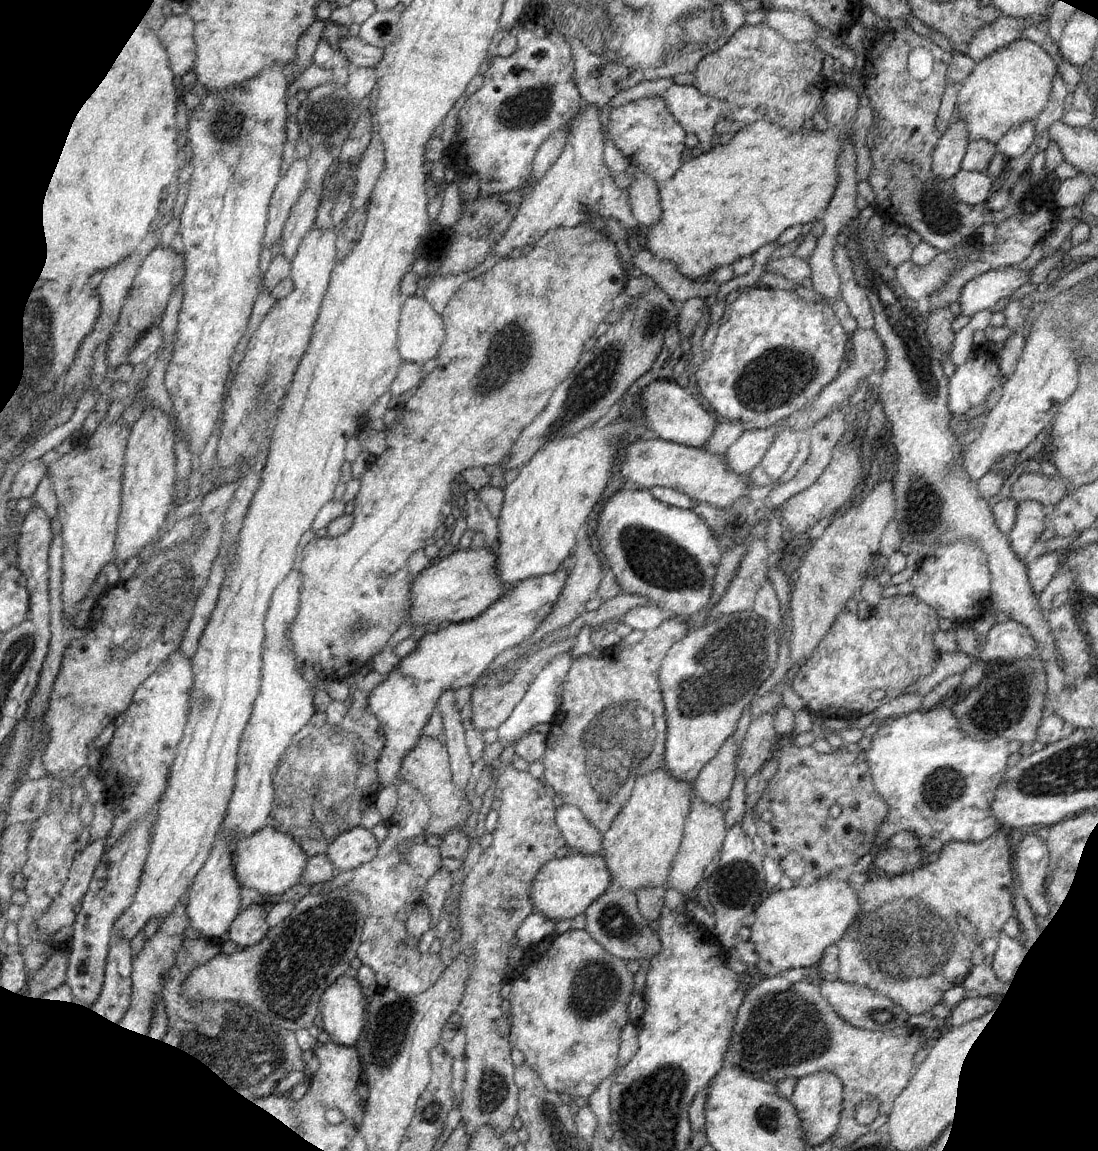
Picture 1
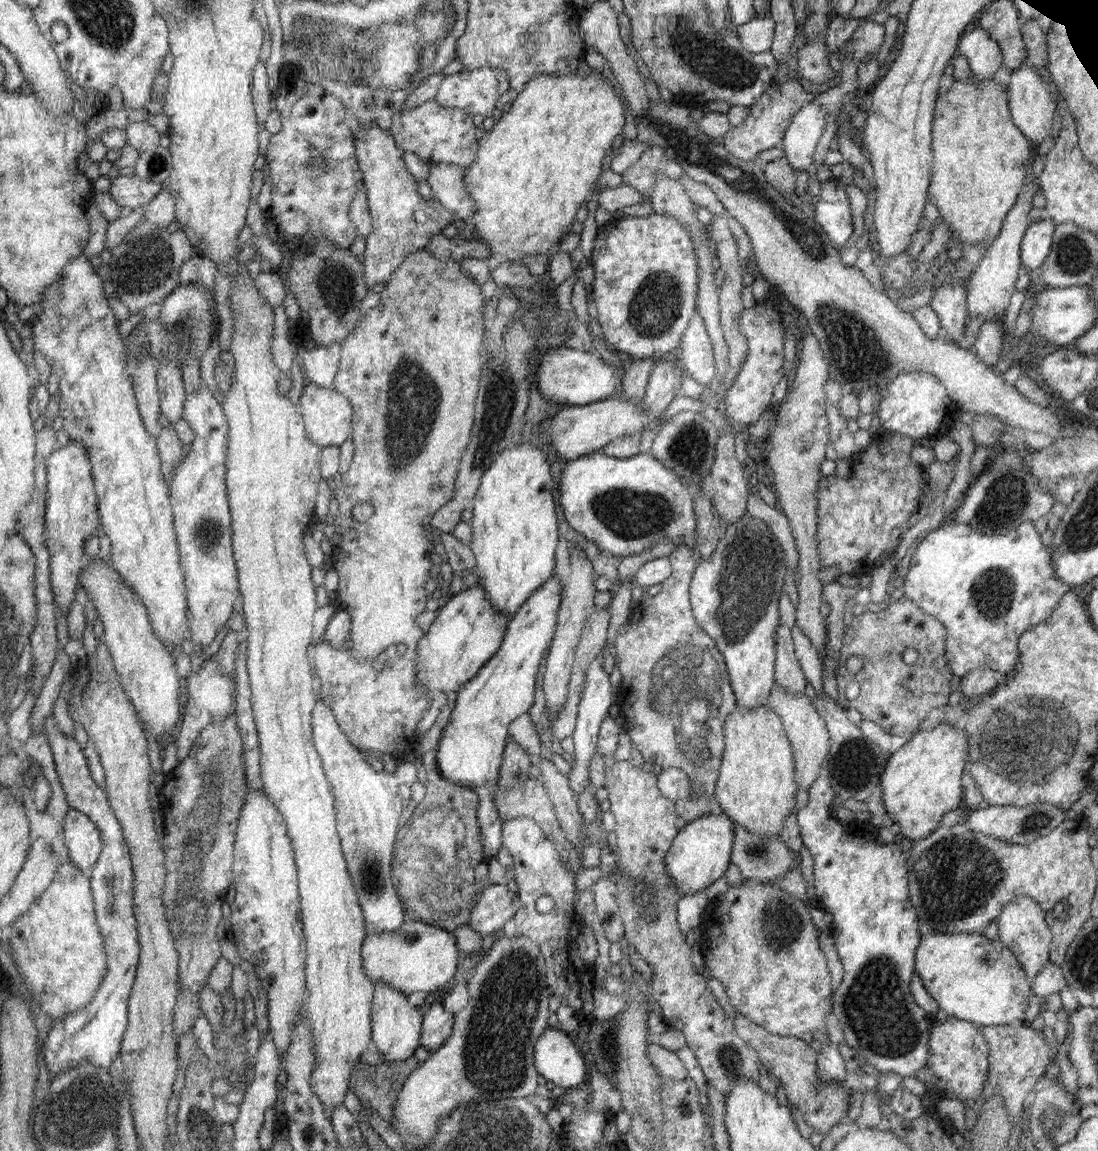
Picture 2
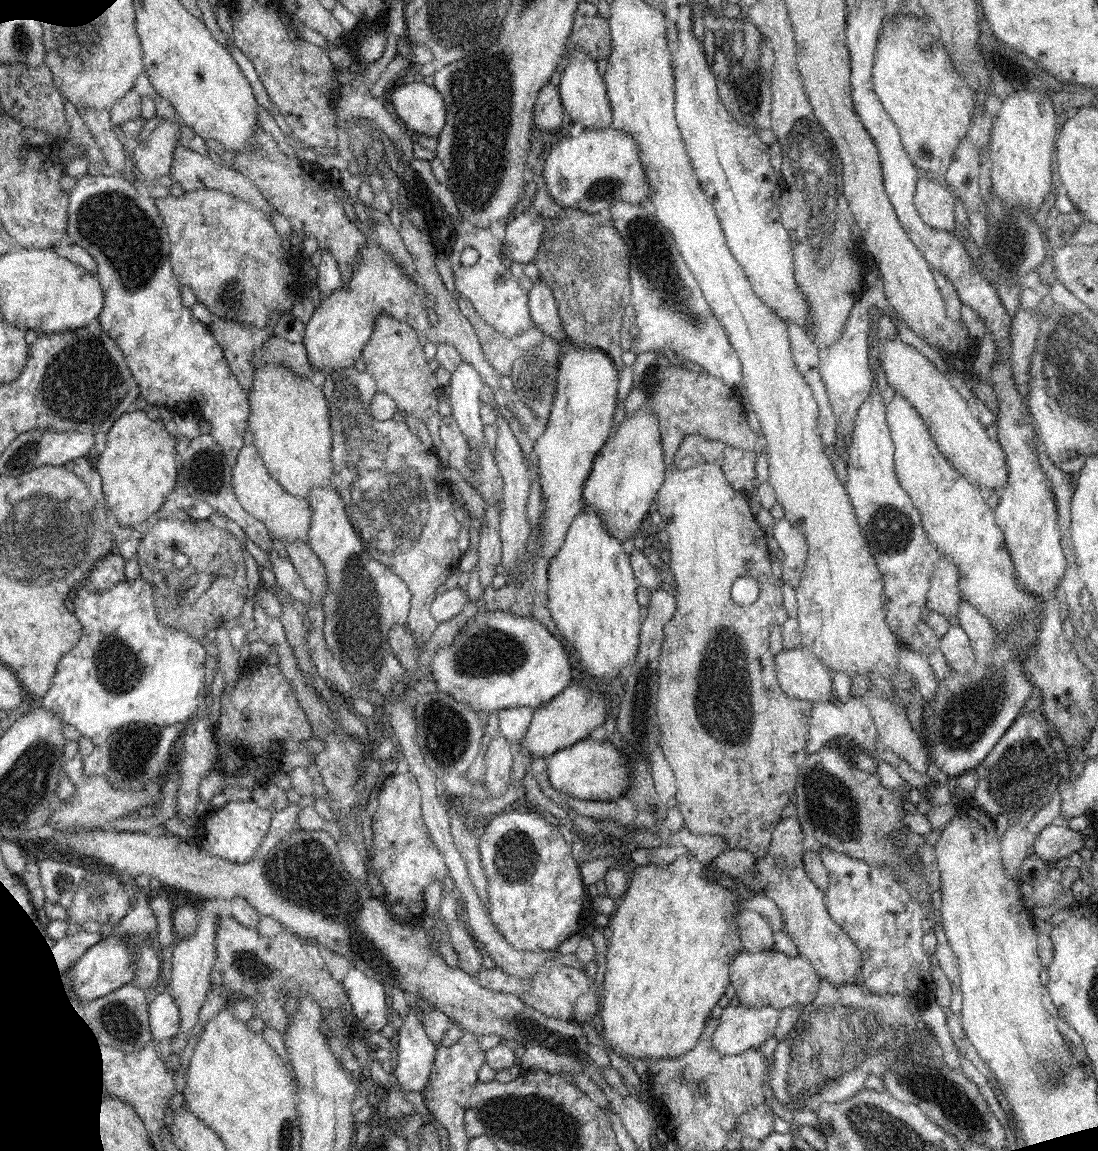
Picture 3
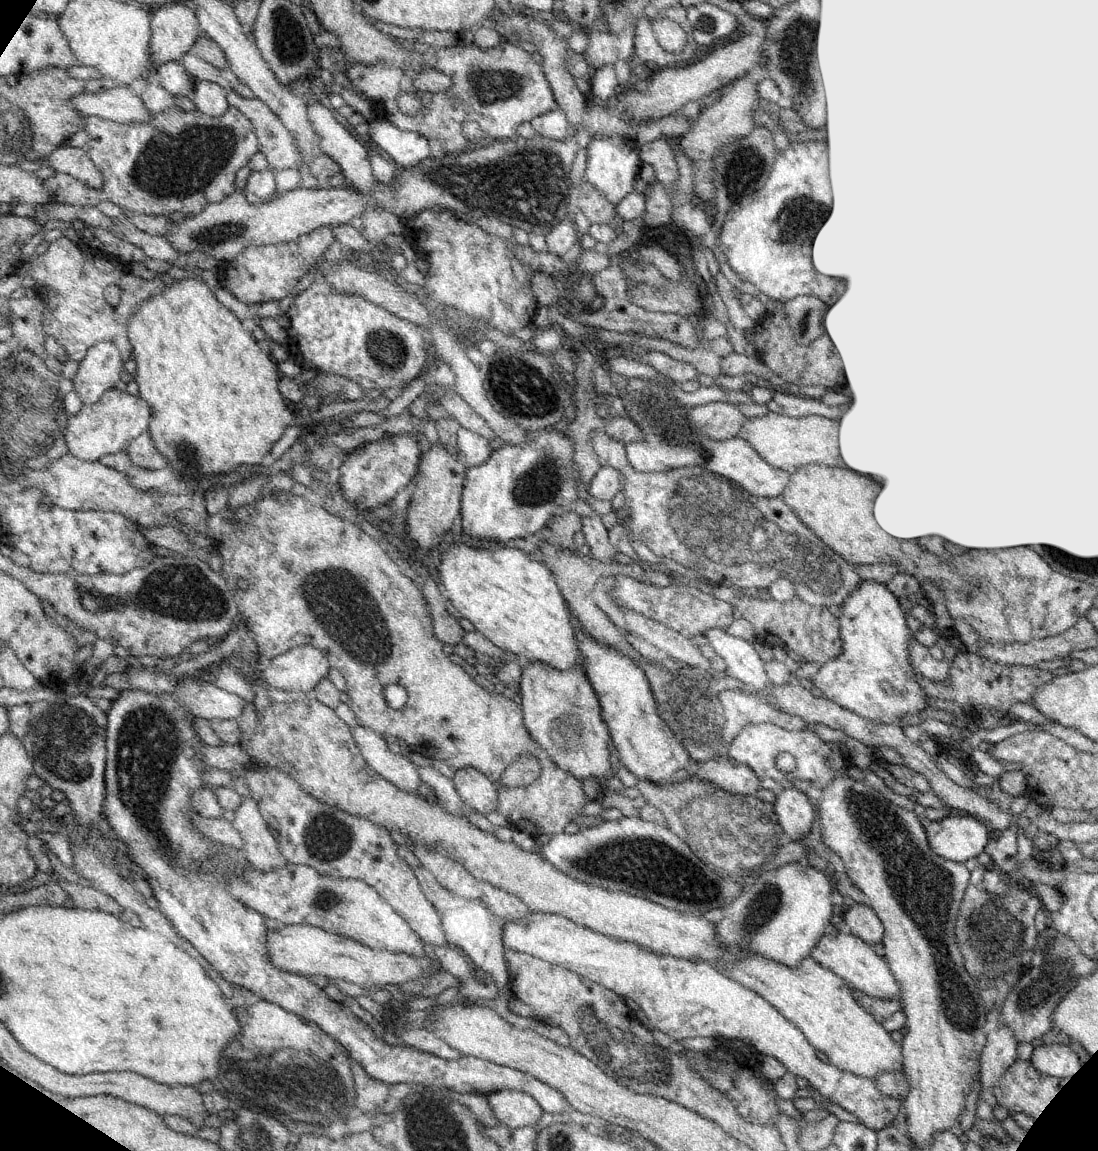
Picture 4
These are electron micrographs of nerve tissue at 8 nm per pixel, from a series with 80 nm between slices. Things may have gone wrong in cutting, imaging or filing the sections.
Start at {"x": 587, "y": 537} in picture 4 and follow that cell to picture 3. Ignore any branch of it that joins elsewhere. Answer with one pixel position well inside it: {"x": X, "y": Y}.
{"x": 489, "y": 552}

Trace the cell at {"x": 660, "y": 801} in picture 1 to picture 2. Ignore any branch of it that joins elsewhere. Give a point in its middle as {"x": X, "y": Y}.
{"x": 757, "y": 788}

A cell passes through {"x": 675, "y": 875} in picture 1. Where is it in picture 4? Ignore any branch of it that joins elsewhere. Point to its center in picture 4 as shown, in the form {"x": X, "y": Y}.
{"x": 788, "y": 444}

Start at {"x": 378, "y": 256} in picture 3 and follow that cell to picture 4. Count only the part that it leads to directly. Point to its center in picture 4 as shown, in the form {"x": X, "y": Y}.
{"x": 874, "y": 676}

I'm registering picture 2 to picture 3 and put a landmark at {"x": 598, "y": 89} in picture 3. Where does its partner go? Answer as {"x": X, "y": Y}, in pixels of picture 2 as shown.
{"x": 379, "y": 1034}

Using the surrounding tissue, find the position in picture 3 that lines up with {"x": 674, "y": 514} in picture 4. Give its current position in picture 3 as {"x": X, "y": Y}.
{"x": 415, "y": 537}

